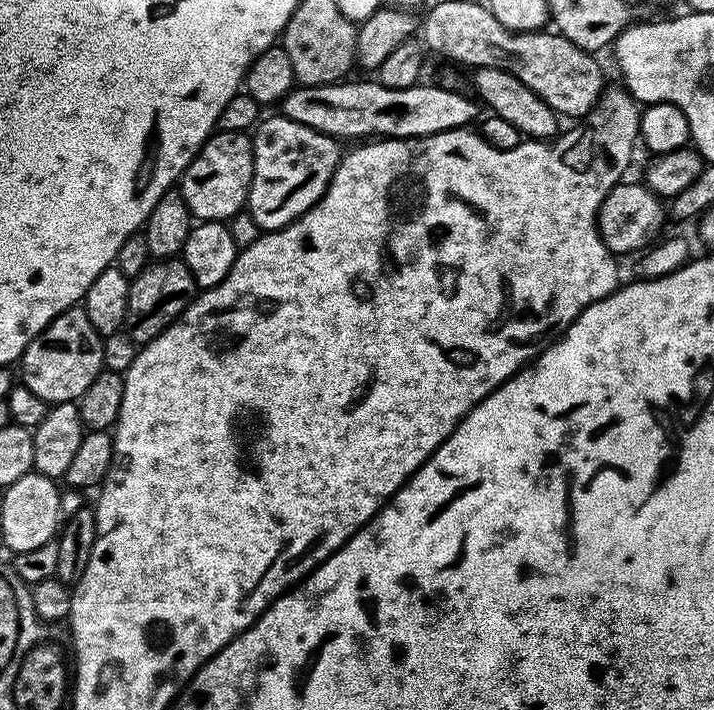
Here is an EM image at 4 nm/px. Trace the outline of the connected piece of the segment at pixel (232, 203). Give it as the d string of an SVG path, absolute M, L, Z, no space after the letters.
M217 131L209 136L200 153L190 162L190 166L178 181L178 191L184 196L189 212L197 221L231 221L237 212L248 203L248 191L252 185L252 136L244 132Z

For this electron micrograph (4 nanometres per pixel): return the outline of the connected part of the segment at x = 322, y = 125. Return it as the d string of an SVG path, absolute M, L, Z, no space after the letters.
M352 79L335 84L297 86L284 95L278 105L279 111L294 122L302 122L302 126L310 126L341 141L429 136L455 128L468 128L476 116L471 98L452 88L439 88L425 82L411 84L408 88L391 88L375 79Z

